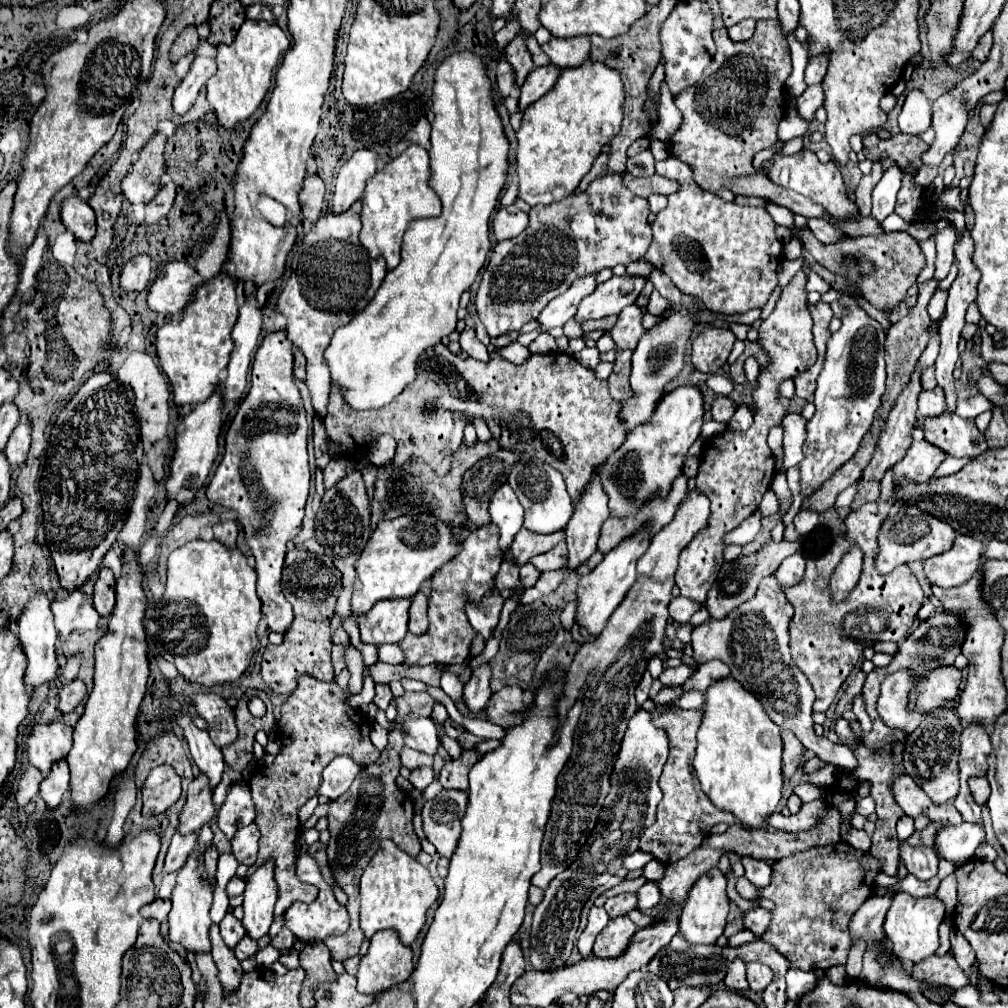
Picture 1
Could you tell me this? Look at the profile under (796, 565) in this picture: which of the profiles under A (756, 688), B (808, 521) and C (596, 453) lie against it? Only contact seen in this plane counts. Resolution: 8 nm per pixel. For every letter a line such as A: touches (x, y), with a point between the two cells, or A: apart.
A: touches (777, 581)
B: apart
C: apart

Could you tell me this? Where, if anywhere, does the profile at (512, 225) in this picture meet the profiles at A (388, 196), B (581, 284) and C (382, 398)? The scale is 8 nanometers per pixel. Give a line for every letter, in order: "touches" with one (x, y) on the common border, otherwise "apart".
A: apart
B: apart
C: touches (492, 217)

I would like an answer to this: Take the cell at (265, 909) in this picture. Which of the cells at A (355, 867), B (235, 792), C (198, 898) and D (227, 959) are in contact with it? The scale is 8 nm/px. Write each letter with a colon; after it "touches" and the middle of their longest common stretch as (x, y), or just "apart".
A: apart
B: apart
C: apart
D: apart

